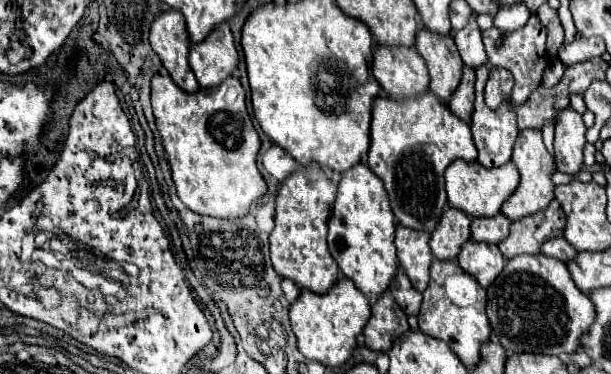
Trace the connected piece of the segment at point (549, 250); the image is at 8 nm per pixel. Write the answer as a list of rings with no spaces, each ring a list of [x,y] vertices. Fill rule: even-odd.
[[[550,238],[548,242],[542,244],[542,254],[550,258],[558,258],[562,262],[572,262],[578,256],[578,250],[566,242],[566,238]]]

